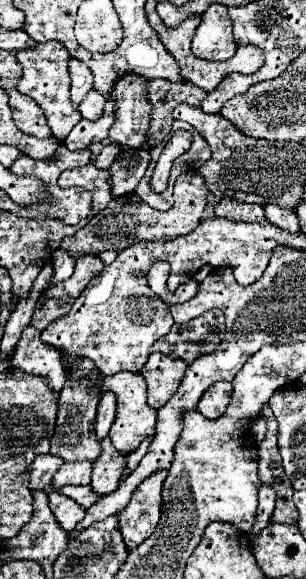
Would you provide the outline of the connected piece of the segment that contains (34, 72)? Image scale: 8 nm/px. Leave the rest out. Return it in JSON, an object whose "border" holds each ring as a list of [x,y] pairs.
{"border":[[[49,40],[49,42],[37,44],[37,46],[27,48],[27,50],[19,50],[17,60],[23,66],[23,78],[17,84],[17,88],[23,94],[31,96],[41,106],[53,136],[55,138],[67,138],[71,128],[81,120],[79,110],[75,110],[71,106],[71,100],[69,100],[69,84],[71,84],[69,60],[71,60],[71,56],[69,56],[67,48],[59,40]]]}

